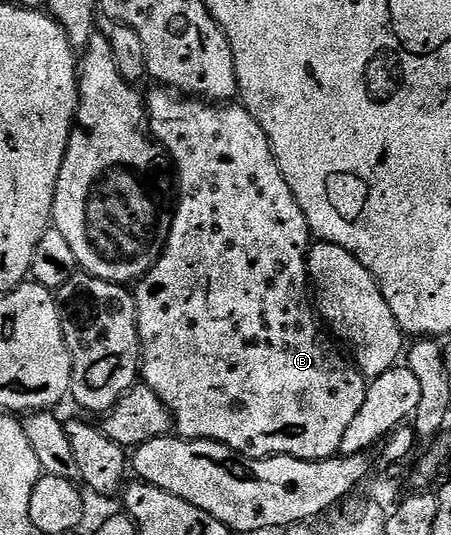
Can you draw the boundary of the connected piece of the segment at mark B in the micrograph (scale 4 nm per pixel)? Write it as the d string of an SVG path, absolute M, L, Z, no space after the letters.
M156 86L153 89L153 92L146 96L146 127L151 139L164 149L174 165L174 172L178 177L178 199L171 213L172 229L168 231L164 255L158 258L156 265L145 276L140 277L134 288L143 383L147 384L150 390L154 390L154 394L158 394L158 398L168 407L168 411L172 414L175 431L183 439L213 440L240 453L241 456L254 460L263 460L266 456L325 460L335 456L340 452L342 438L346 438L346 430L349 429L350 422L354 422L358 410L362 410L362 402L366 402L368 386L364 373L356 367L355 363L331 339L328 341L316 329L318 316L310 303L308 278L310 247L308 223L290 186L286 186L286 178L276 164L276 156L272 152L268 135L262 130L259 122L249 114L247 108L239 103L223 104L209 102L203 98L189 98L187 95L163 86Z

